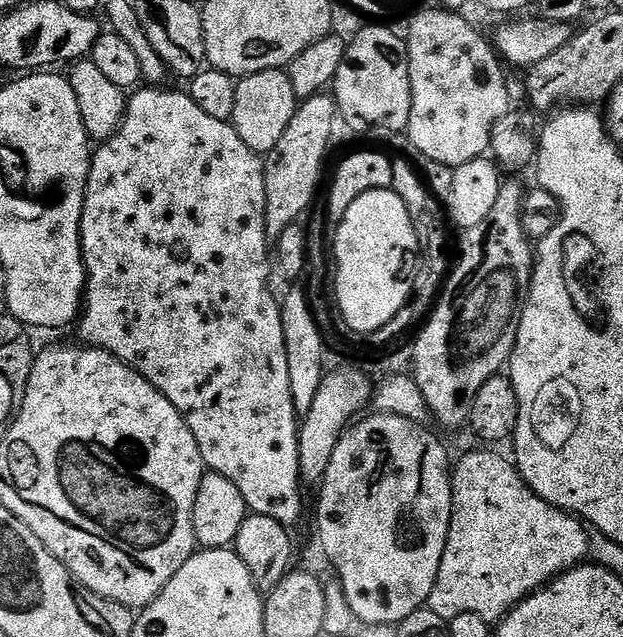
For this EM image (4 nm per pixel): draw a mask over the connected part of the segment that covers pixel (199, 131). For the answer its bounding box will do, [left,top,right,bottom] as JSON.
[79,89,303,525]

